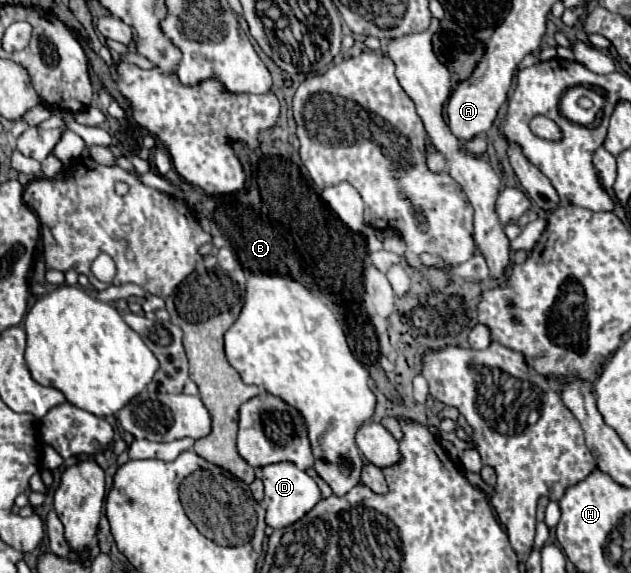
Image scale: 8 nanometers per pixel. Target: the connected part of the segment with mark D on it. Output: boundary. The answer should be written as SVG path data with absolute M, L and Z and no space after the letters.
M278 462L262 468L255 468L256 478L264 485L263 504L266 506L266 524L272 528L286 528L310 512L320 500L320 488L316 482L290 462Z

